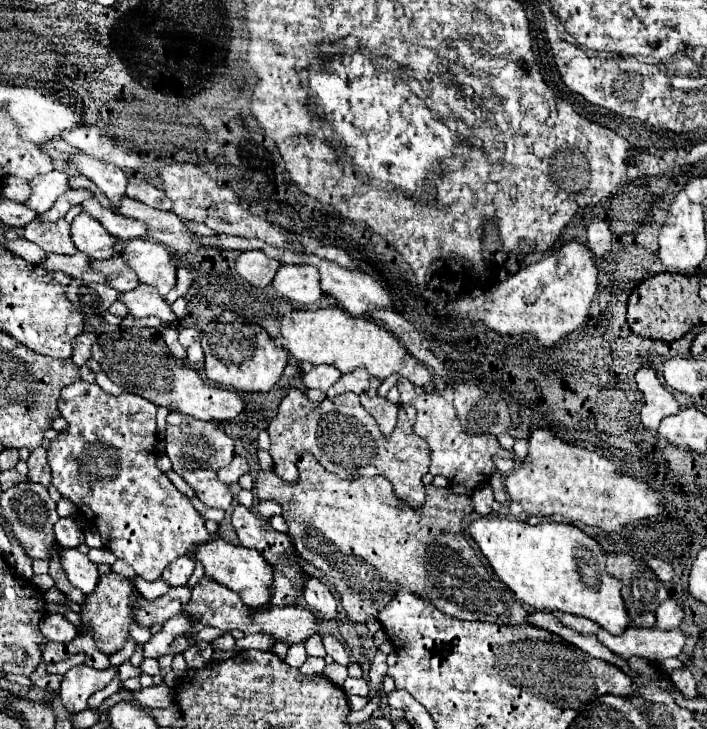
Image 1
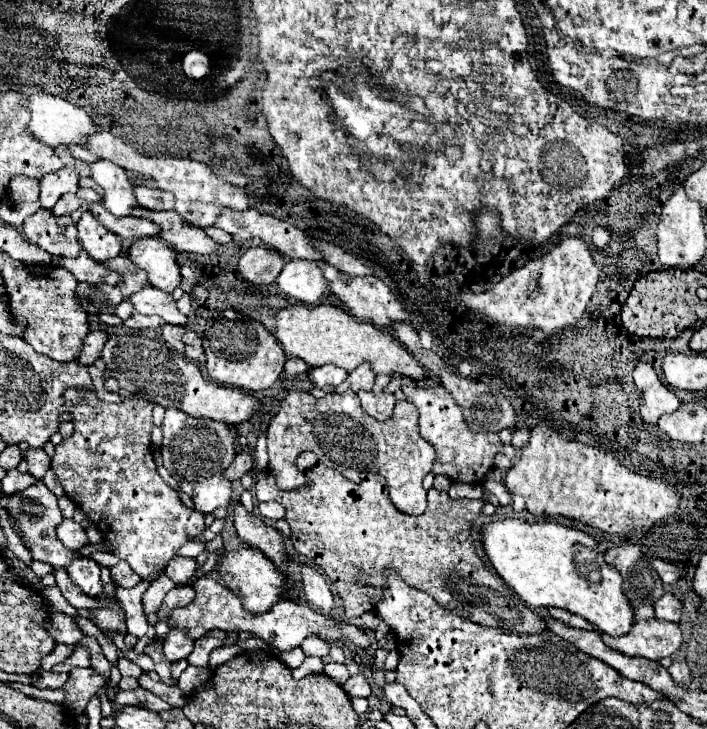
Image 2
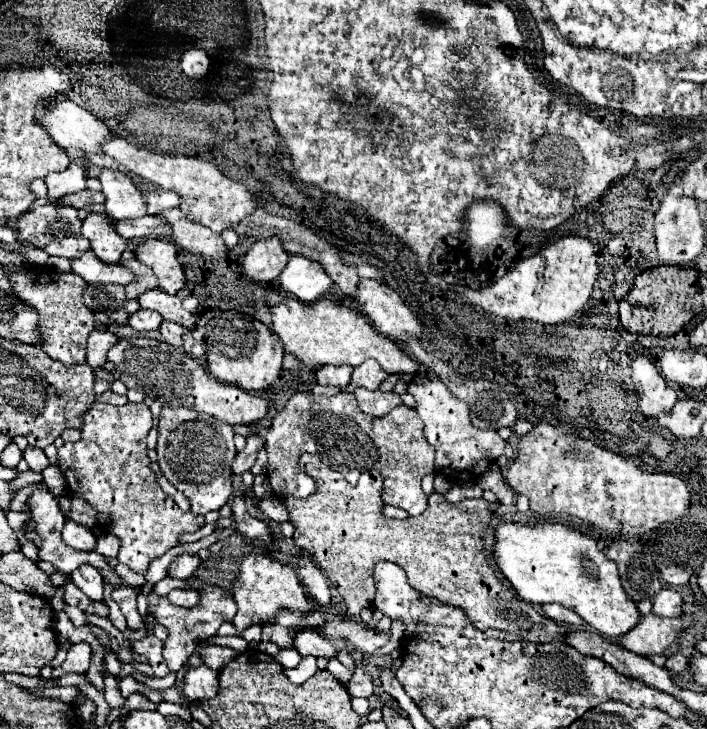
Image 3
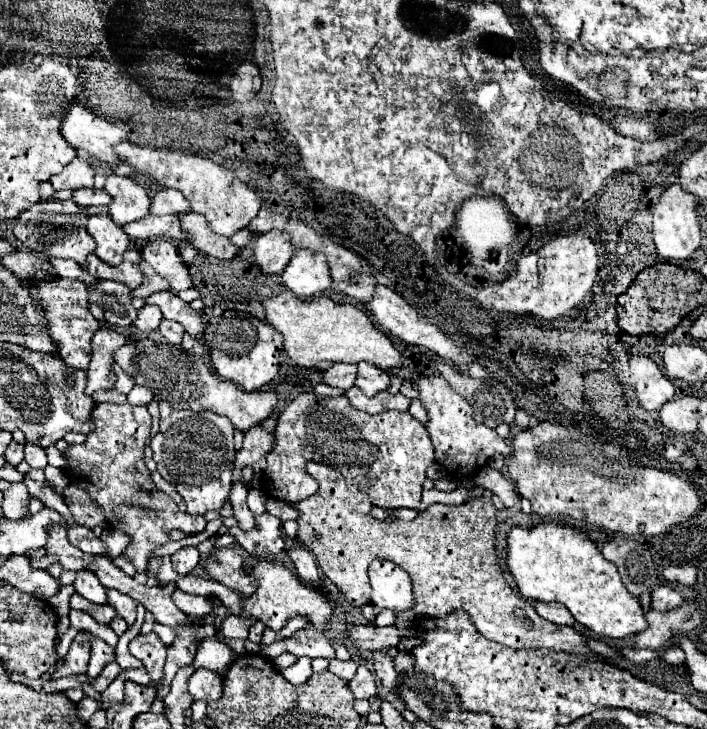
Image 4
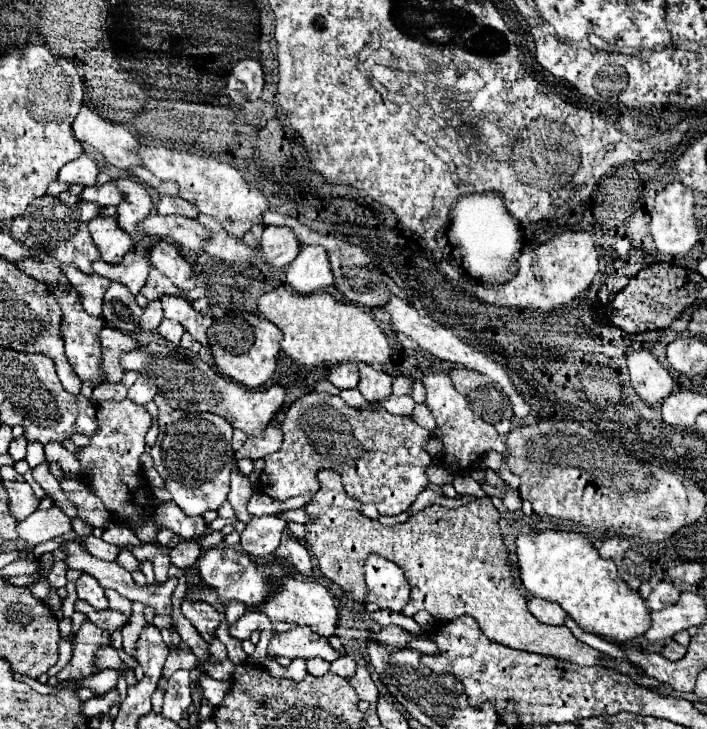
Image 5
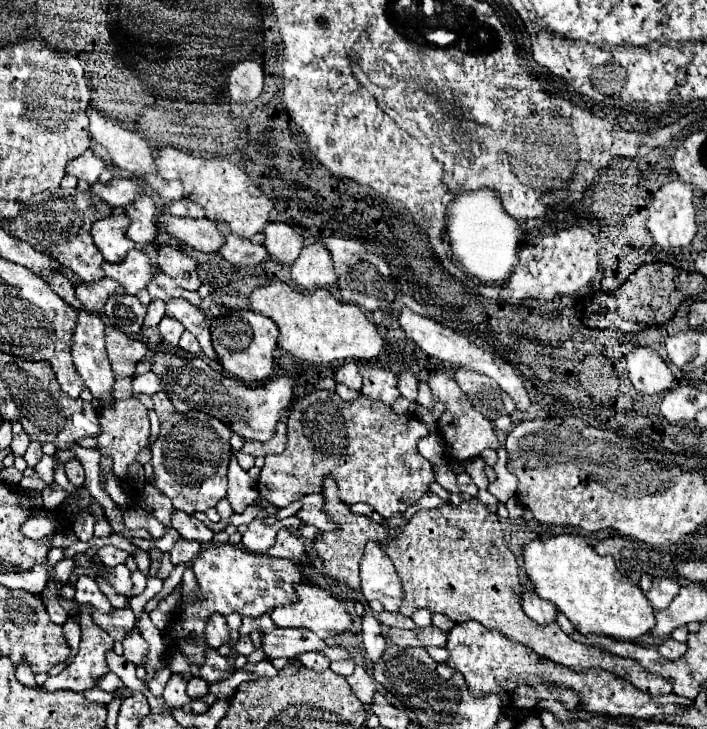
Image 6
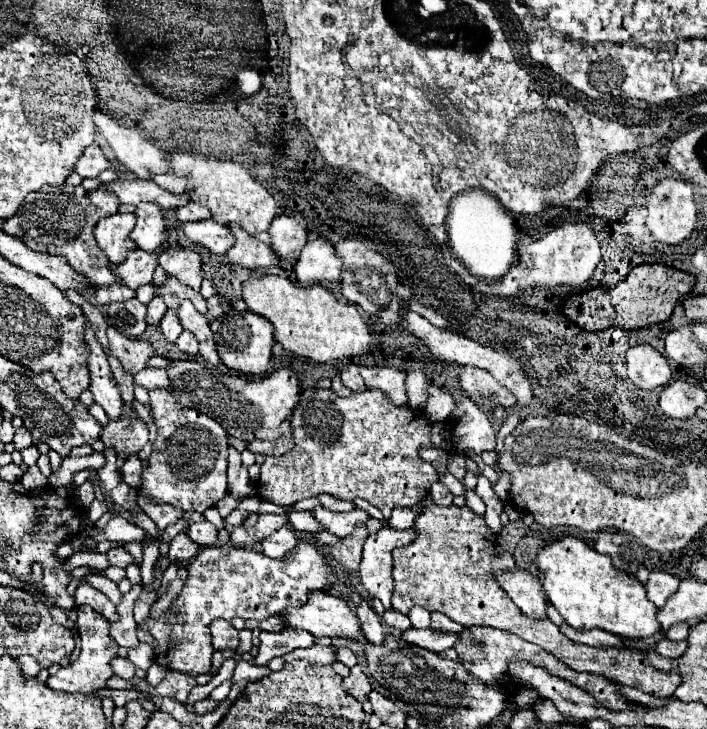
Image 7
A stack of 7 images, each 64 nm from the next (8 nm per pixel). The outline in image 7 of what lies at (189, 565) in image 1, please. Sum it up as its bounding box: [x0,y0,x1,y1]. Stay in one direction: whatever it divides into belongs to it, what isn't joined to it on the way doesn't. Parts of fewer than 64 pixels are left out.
[168,532,198,562]

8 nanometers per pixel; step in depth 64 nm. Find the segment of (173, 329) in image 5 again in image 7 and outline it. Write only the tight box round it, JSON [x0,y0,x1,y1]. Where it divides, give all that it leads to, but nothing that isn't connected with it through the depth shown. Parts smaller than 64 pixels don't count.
[160,310,184,342]

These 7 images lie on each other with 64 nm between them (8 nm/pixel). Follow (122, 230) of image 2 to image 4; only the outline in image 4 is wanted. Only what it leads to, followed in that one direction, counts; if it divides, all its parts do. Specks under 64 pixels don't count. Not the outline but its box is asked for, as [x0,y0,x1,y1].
[124,214,188,242]

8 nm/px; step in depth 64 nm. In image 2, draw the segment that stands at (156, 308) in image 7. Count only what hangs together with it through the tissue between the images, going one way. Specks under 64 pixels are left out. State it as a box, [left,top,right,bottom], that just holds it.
[124,314,162,330]

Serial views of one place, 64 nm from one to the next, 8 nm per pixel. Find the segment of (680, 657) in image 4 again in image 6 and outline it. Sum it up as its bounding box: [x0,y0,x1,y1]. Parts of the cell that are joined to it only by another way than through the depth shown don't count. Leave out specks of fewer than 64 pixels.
[658,638,686,660]

